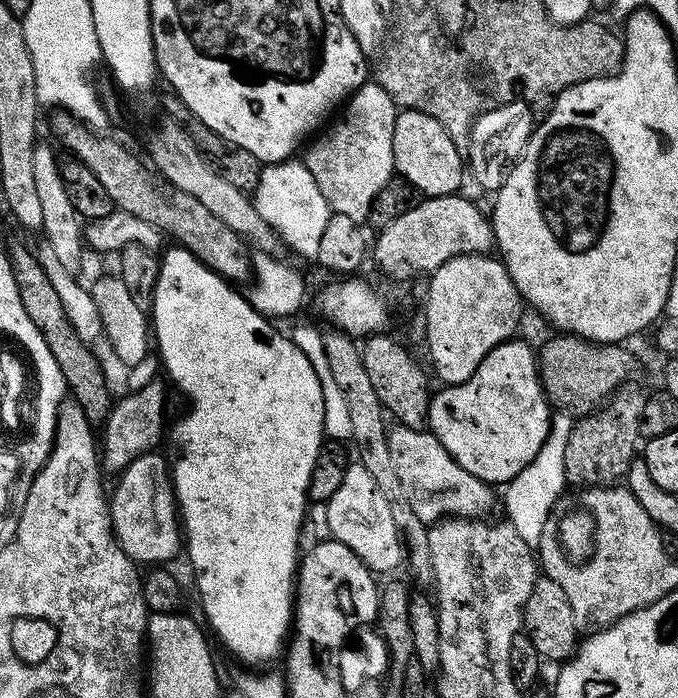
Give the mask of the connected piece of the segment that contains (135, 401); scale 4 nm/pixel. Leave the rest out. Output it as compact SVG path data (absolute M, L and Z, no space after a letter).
M155 378L137 392L124 394L121 400L117 399L108 410L103 421L104 436L102 432L102 464L113 474L124 471L134 458L153 451L157 447L160 435L164 432L164 384L165 381Z

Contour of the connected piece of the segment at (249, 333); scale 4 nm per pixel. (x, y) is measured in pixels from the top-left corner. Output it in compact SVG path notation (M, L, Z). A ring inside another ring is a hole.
M172 246L172 249L163 257L162 255L158 260L160 269L156 278L156 285L154 286L154 294L152 295L152 306L150 309L150 332L154 337L154 348L159 355L159 363L162 365L162 372L165 377L181 392L182 395L188 399L188 413L181 418L176 424L176 452L180 456L171 457L170 460L170 475L172 477L172 490L176 494L176 503L178 505L178 519L182 525L182 544L186 549L188 548L188 564L192 567L192 576L196 579L196 592L200 595L200 608L204 611L204 616L208 619L207 627L212 627L211 635L224 643L224 648L228 652L233 652L238 659L244 664L268 664L271 660L279 661L282 653L286 648L286 641L290 636L290 629L292 627L292 618L294 615L294 585L296 583L296 570L298 567L298 557L301 555L302 547L300 548L300 532L302 536L302 529L306 524L306 515L304 511L310 508L310 501L308 498L308 487L310 486L310 474L314 470L314 458L318 458L318 450L321 444L325 443L326 437L324 435L324 399L322 398L322 386L318 382L318 374L314 374L314 366L310 366L310 358L306 358L306 354L302 354L302 350L298 350L298 346L294 346L294 342L287 335L284 336L280 332L276 332L276 328L271 319L262 315L258 310L252 308L247 295L243 291L235 292L233 285L225 280L223 276L218 275L214 270L209 268L200 261L200 259L193 254L190 250L181 248L179 246Z

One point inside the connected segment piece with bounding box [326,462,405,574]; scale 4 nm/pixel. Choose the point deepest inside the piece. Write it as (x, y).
(358, 516)

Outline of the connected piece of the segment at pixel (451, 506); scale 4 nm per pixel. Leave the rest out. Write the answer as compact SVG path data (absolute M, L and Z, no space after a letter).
M392 426L387 429L389 452L407 501L422 522L431 526L445 518L480 518L492 508L493 489L470 474L457 457L448 453L435 431Z

